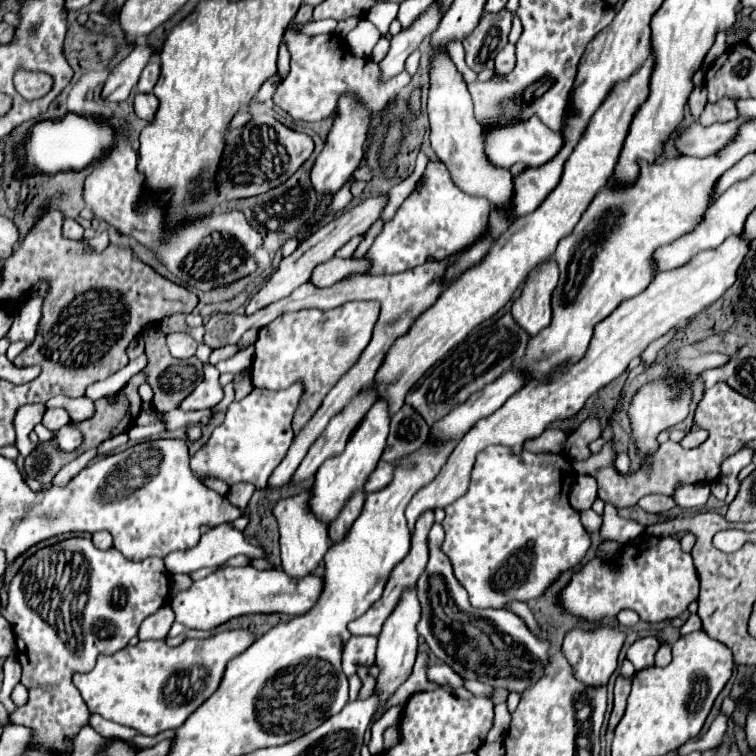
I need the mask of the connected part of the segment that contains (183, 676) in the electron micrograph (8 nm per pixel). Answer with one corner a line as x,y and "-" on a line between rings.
225,630
205,640
185,640
175,648
167,646
165,640
147,640
111,656
99,656
91,672
73,676
73,684
91,712
155,736
161,730
179,728
217,690
227,662
253,640
251,632
245,630

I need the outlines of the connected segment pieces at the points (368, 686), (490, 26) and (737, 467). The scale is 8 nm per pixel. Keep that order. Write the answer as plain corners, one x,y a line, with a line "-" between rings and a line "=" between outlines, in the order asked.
359,668
359,678
361,678
361,682
363,682
363,686
361,686
361,692
359,692
359,698
367,698
371,692
373,692
373,688
375,688
375,678
371,678
369,674
367,674
367,668
365,670
361,670
=
503,8
503,12
489,14
485,12
471,36
463,38
465,62
471,70
481,72
485,66
493,66
497,52
507,44
511,32
513,12
=
739,450
737,454
733,454
733,456
729,456
729,458
725,458
725,460
721,462
719,480
729,486
729,494
727,494
727,498
725,498
727,504
735,498
737,488
739,488
737,474
741,472
741,468
745,468
745,466
751,462
751,456
753,456
753,450

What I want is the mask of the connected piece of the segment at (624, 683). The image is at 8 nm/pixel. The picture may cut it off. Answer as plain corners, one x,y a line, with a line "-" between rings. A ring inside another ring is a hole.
619,676
617,682
615,682
615,706
613,706
611,720
609,720
609,728
611,730
615,730
615,724
619,724
621,716
625,712
627,696
631,692
631,680
633,680
633,676

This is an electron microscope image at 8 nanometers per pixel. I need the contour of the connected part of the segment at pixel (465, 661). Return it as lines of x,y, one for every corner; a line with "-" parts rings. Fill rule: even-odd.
433,524
429,532
429,554
431,554
429,564
417,584
417,594
423,608
421,620
417,624
419,634
429,644
431,652
437,658
441,658
445,664
449,664
455,672
459,672
463,678
479,680
493,688
505,688
507,692
523,694
531,684
535,684
543,676
543,668
549,664
551,640
535,636
527,628
527,624
507,608
473,608
467,600
465,588
455,580
451,560
447,560
447,556
443,556
441,552
443,538
445,534
441,524
-
447,606
455,606
465,614
489,618
491,620
489,630
467,632
465,628
463,632
447,632
447,628
453,630

